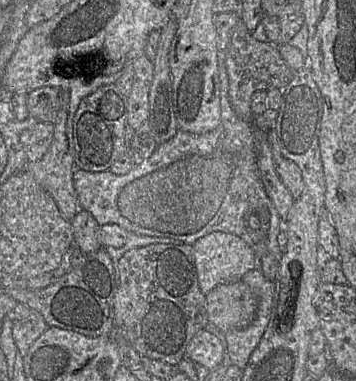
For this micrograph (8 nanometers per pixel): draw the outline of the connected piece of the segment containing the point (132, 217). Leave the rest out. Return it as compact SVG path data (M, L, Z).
M218 50L218 74L221 118L217 128L203 134L179 129L174 137L158 145L148 159L135 165L125 175L115 175L109 170L91 172L76 169L73 183L80 210L91 213L100 226L117 224L138 235L173 238L190 245L212 232L227 232L242 238L256 256L274 254L276 258L281 258L283 251L278 245L277 236L283 230L283 220L260 179L255 150L255 130L268 132L274 129L278 112L268 109L255 115L252 123L240 119L229 99L225 51Z

